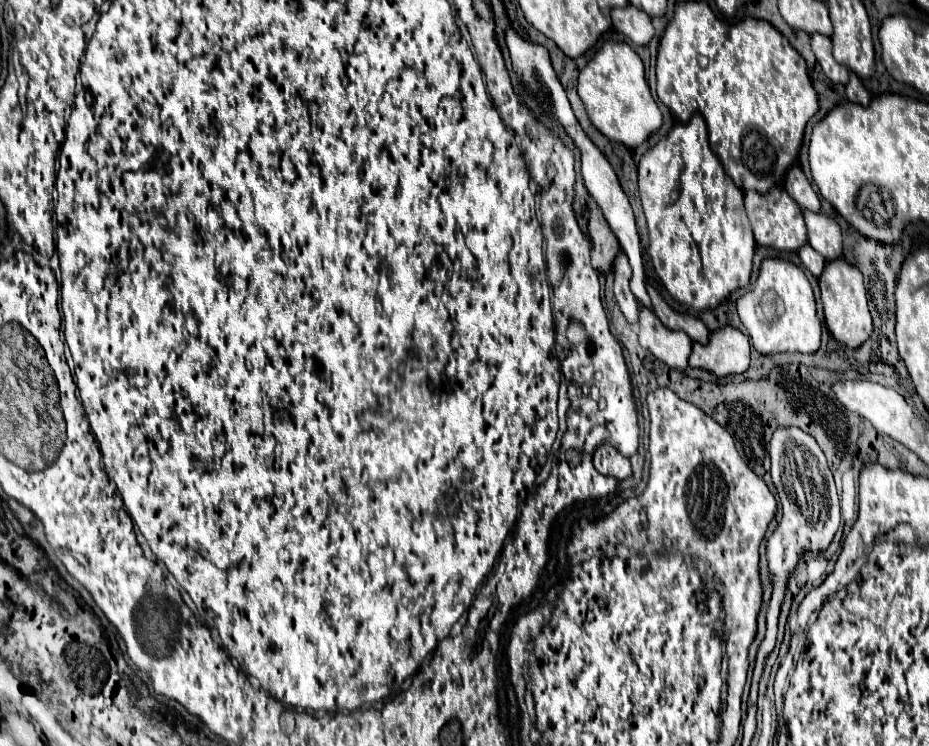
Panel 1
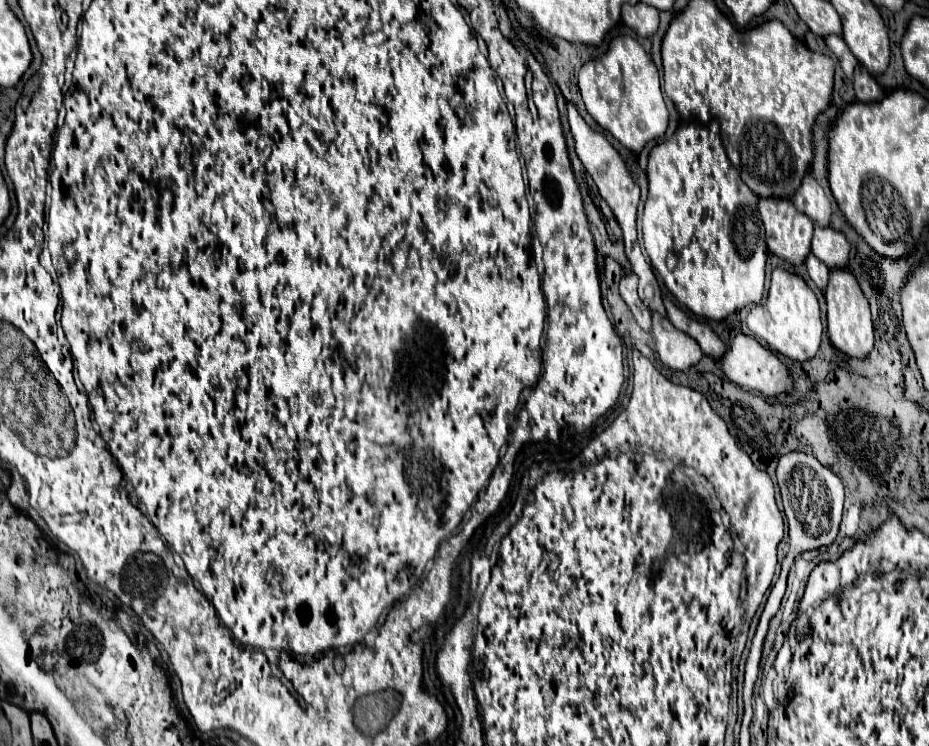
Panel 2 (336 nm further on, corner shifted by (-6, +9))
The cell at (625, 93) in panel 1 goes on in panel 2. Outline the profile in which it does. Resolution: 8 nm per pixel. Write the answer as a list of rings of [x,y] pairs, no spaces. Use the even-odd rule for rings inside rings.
[[[628,35],[616,37],[610,43],[610,49],[602,57],[584,63],[582,69],[580,69],[580,73],[578,73],[578,89],[580,89],[584,107],[592,115],[592,119],[600,127],[604,127],[608,133],[612,133],[630,151],[640,153],[642,147],[648,141],[652,141],[656,137],[662,137],[666,133],[666,127],[668,127],[668,109],[666,109],[664,95],[662,95],[662,89],[660,89],[658,69],[654,67],[652,59],[646,55],[646,51],[642,49],[642,45],[636,39],[632,39]]]

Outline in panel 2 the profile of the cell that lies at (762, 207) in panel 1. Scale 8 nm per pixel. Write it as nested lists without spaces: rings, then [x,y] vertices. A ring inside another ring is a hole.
[[[760,199],[758,209],[766,229],[768,249],[792,265],[802,265],[810,253],[810,239],[814,231],[812,219],[796,211],[788,199]]]

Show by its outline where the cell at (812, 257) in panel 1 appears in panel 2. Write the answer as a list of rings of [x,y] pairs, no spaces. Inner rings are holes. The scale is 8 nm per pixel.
[[[812,253],[806,257],[806,269],[808,269],[808,275],[810,275],[810,279],[816,283],[816,287],[820,289],[820,291],[824,291],[826,289],[826,285],[828,285],[828,275],[830,275],[830,269],[820,261],[820,259],[816,259]]]

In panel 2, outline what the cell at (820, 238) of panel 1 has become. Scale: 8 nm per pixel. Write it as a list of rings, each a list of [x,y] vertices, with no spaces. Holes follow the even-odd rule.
[[[814,227],[812,237],[812,253],[824,261],[830,269],[846,267],[848,255],[850,255],[850,243],[840,231],[834,231],[832,227]]]

